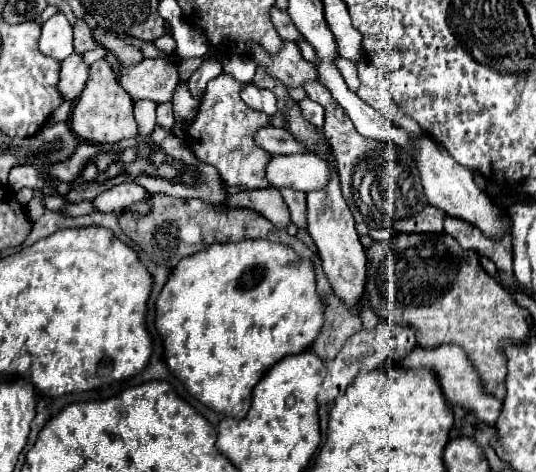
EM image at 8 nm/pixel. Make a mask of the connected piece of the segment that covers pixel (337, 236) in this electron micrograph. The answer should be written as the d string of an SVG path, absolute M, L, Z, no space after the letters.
M336 171L326 191L306 193L306 203L308 203L308 233L318 247L318 255L322 259L322 267L328 275L328 281L332 283L336 295L342 297L348 305L354 305L356 309L366 281L366 253L358 241L358 233L354 229L354 217L342 197Z

